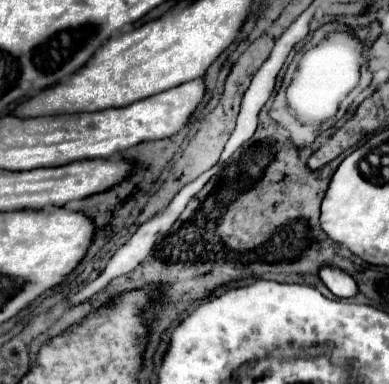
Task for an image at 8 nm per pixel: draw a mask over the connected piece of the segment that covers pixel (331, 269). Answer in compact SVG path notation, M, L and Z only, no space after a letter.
M320 266L318 276L326 284L326 288L338 298L352 298L358 292L358 286L352 280L352 276L348 276L344 270L336 266Z

